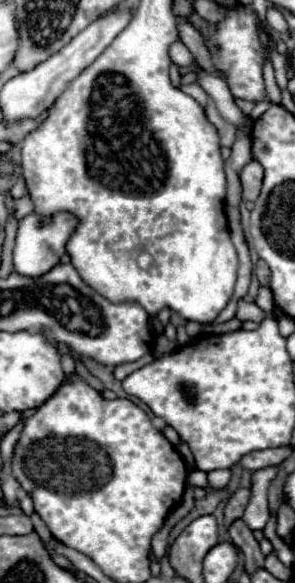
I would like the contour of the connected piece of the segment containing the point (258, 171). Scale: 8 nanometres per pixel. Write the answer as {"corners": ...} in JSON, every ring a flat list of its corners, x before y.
{"corners":[[257,161,247,163,241,171,241,183,243,183,243,199,255,201,263,185,263,167]]}

